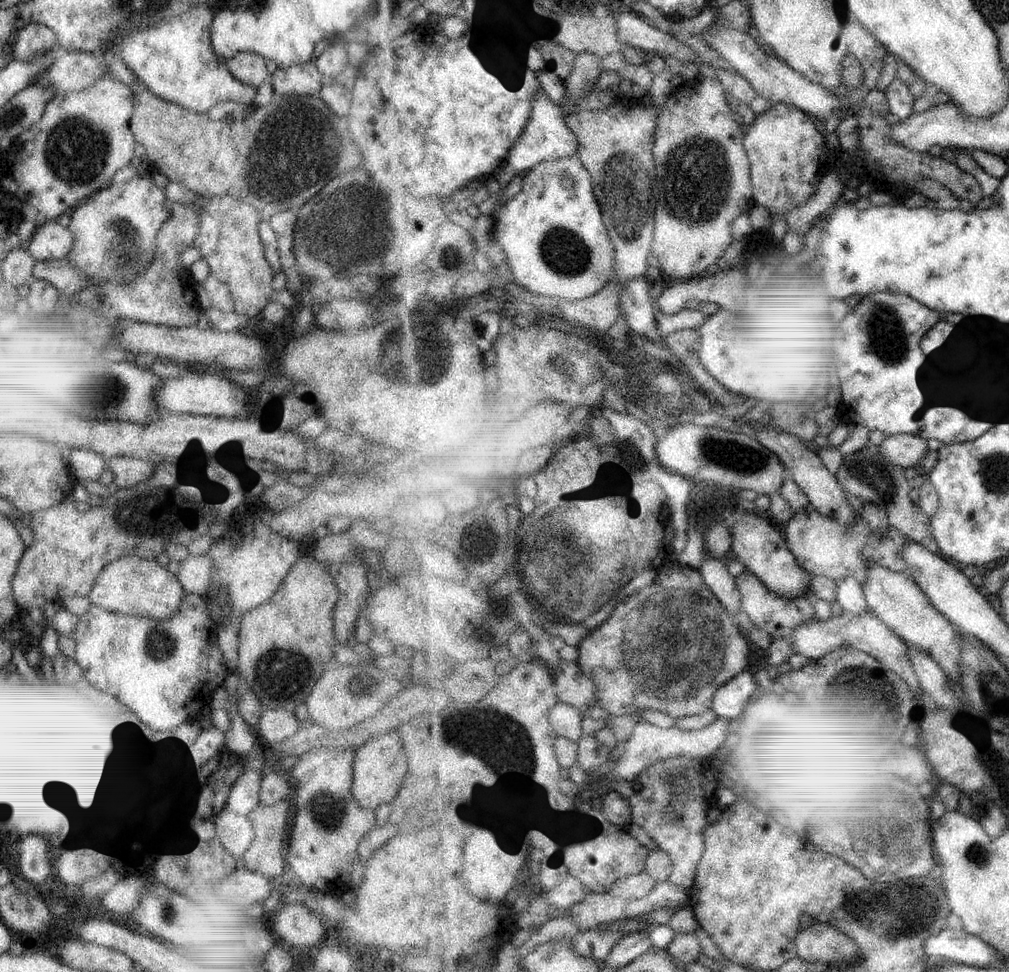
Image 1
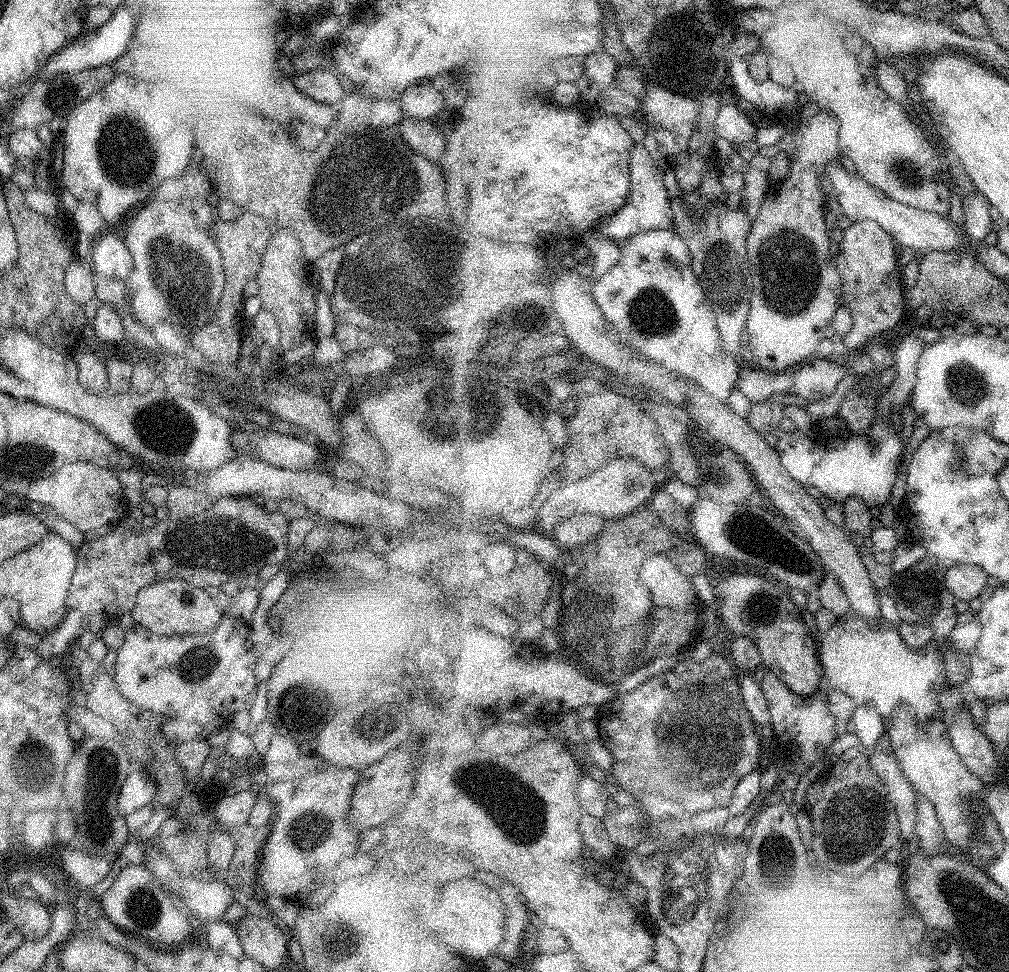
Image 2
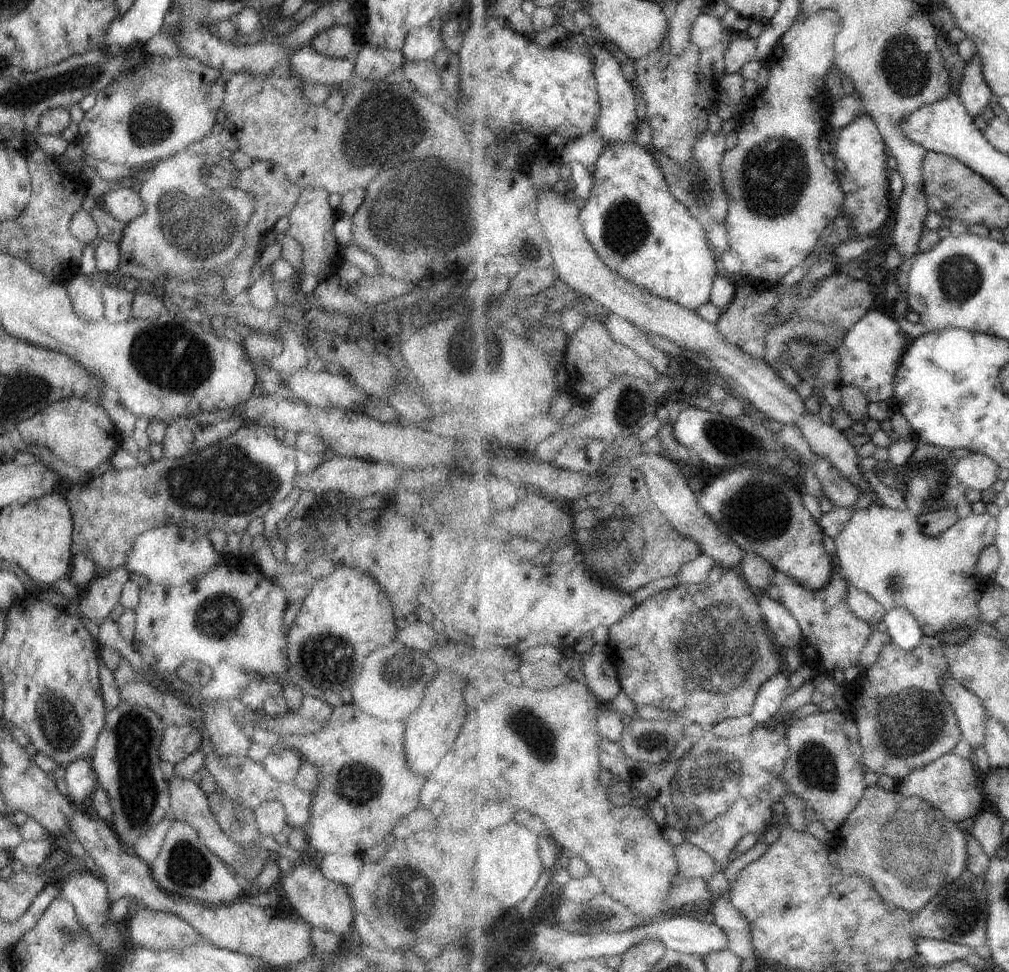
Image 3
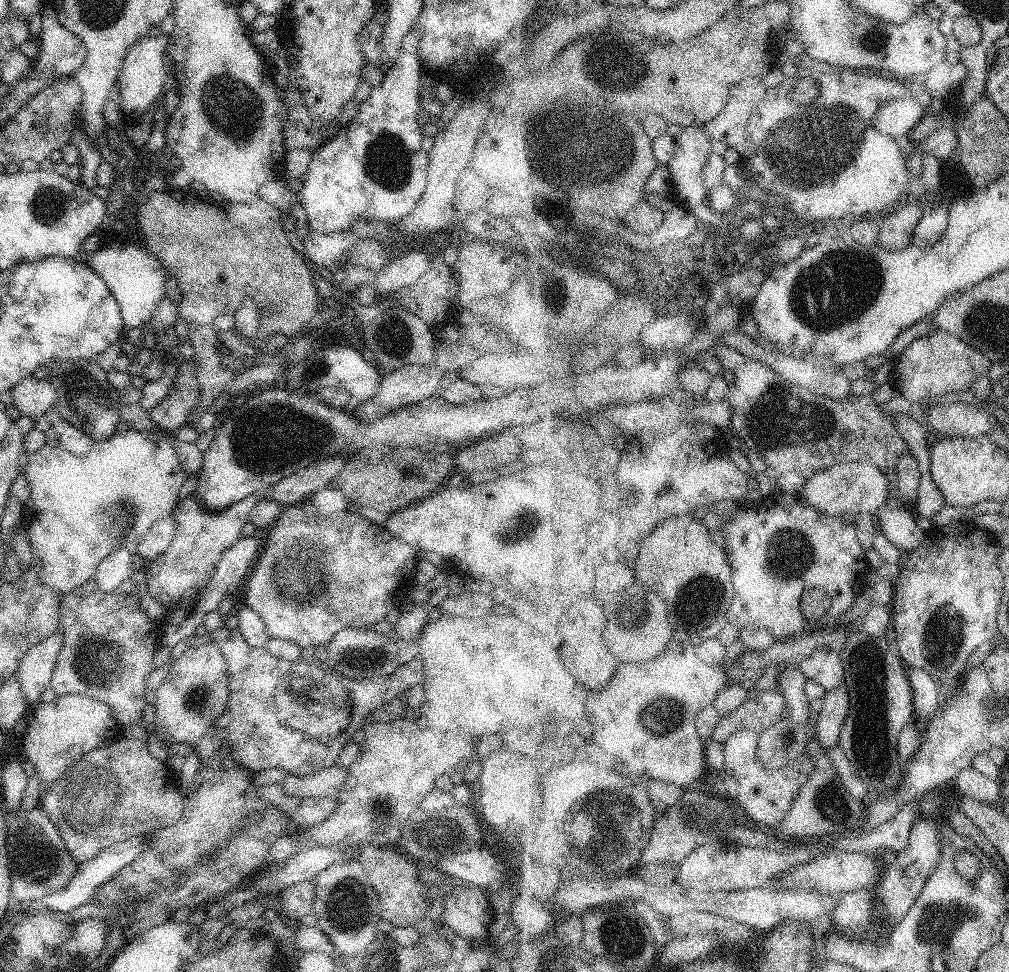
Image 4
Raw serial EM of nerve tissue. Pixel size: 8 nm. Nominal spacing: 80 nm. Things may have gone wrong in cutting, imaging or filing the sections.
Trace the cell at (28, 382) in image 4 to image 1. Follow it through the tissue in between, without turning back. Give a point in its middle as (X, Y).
(906, 451)

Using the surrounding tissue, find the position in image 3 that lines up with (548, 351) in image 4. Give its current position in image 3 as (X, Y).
(475, 412)

